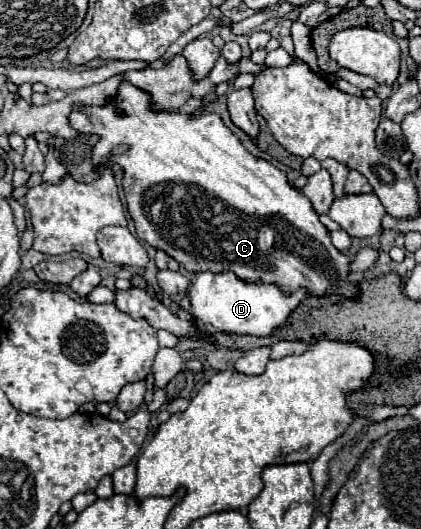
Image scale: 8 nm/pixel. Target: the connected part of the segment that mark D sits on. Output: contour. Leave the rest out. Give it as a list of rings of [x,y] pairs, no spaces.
[[[200,272],[190,286],[190,304],[196,320],[214,326],[218,332],[238,334],[238,336],[270,336],[274,328],[284,324],[290,312],[308,296],[306,290],[296,290],[284,296],[274,284],[244,282],[234,272]]]

